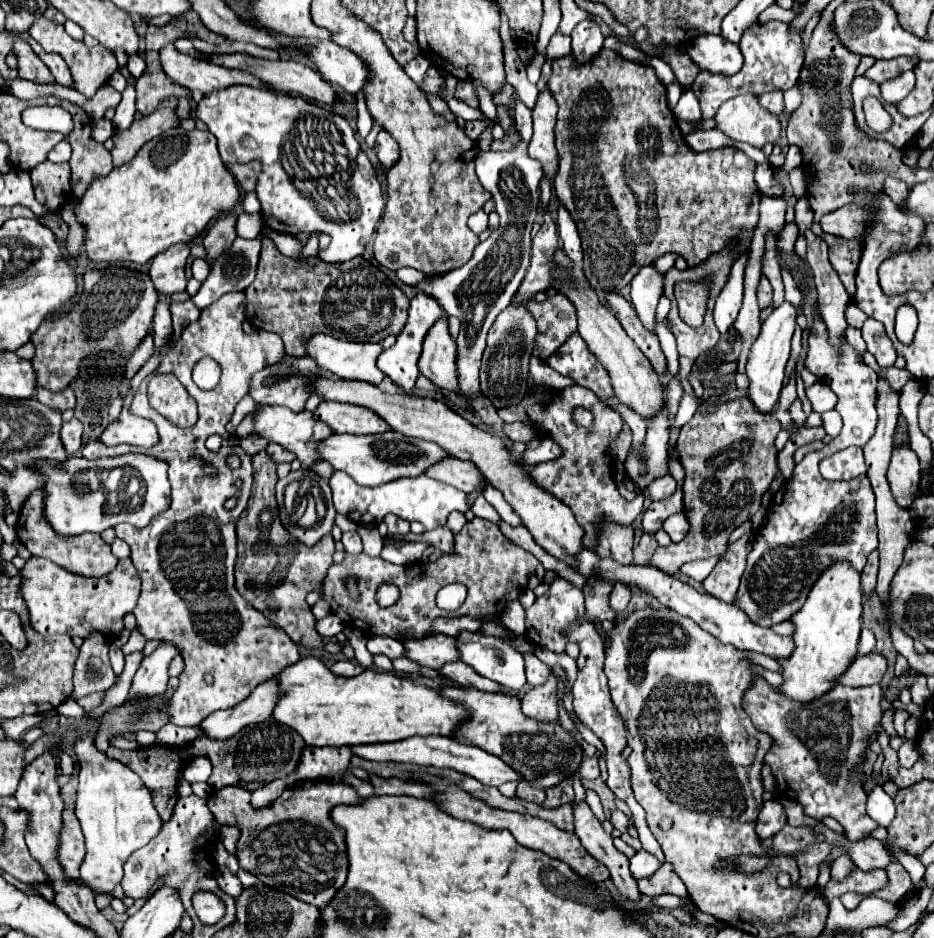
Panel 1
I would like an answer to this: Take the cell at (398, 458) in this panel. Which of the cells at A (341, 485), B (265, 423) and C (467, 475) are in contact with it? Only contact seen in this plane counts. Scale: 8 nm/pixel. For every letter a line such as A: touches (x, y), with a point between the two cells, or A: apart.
A: touches (380, 484)
B: touches (320, 444)
C: touches (437, 463)

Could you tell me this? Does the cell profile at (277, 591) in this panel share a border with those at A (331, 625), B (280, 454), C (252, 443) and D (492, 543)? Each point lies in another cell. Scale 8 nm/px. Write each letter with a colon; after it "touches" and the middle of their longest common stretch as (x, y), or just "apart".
A: touches (316, 630)
B: touches (271, 456)
C: touches (259, 450)
D: touches (324, 576)

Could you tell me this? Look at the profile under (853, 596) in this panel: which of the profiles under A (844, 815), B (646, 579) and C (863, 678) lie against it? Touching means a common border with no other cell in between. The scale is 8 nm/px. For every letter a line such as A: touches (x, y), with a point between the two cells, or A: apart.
A: touches (803, 701)
B: touches (792, 652)
C: touches (846, 668)

